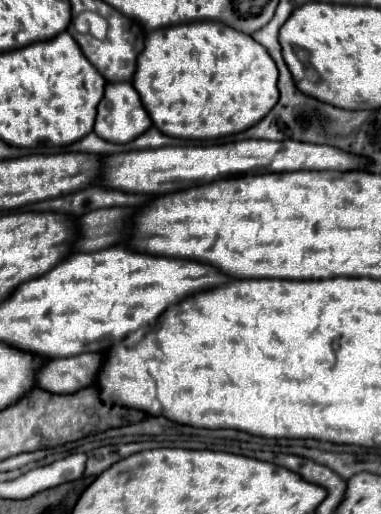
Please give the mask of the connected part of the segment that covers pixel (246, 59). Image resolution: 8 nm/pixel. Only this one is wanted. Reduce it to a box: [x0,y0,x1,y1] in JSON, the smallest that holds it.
[133,20,279,140]

